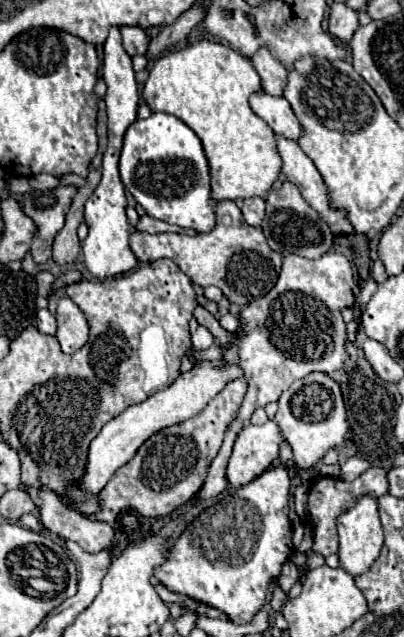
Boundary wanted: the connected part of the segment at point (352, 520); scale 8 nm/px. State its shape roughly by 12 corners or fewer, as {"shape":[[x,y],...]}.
{"shape":[[378,501],[338,517],[340,567],[366,573],[384,543]]}

